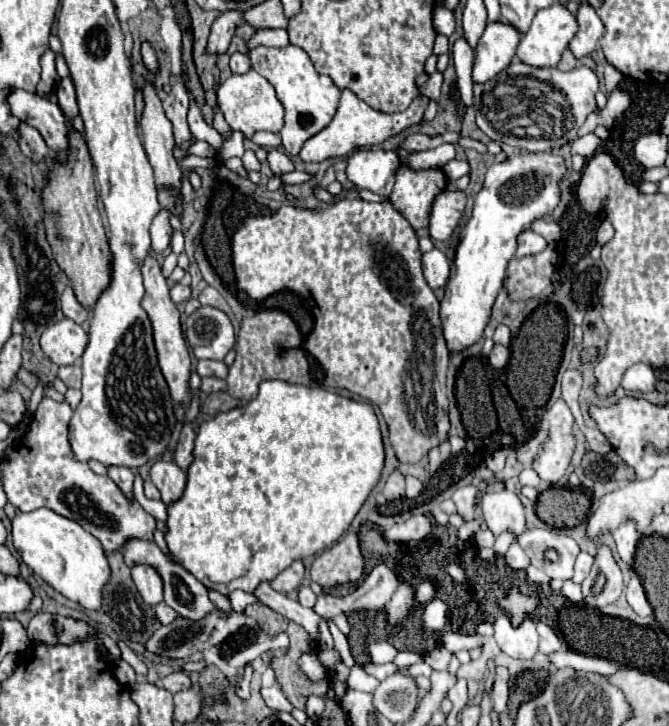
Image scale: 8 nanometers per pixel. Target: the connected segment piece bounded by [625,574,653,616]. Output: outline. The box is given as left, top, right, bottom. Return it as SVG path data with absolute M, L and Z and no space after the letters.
M637 574L631 576L625 594L627 594L627 602L631 604L631 608L633 608L639 616L649 616L649 614L653 614L653 612L651 612L651 604L649 604L649 600L647 600L647 596L645 596L643 584L641 584L641 580L639 580Z

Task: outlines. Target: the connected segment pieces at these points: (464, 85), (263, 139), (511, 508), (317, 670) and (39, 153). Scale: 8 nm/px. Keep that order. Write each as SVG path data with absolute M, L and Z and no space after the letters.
M459 38L453 44L453 62L457 70L457 86L461 92L461 102L465 108L473 106L473 82L471 82L471 70L473 70L473 50L465 42L465 38Z
M257 132L253 138L251 138L257 146L261 148L267 148L267 150L273 150L273 148L279 148L281 146L281 138L273 132Z
M507 488L499 492L485 492L483 496L483 516L491 532L497 536L503 530L513 530L521 534L525 530L525 512L519 496Z
M313 652L301 654L301 658L297 660L297 666L311 682L321 682L327 678L327 668L317 660L317 656Z
M23 122L23 134L19 134L17 144L21 148L21 152L33 160L45 158L49 154L47 144L43 142L43 136L39 134L39 130L35 130L33 126L29 126L27 122Z

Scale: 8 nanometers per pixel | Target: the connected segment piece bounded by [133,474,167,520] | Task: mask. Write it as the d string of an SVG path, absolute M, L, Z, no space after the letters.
M139 474L135 476L135 488L133 488L133 494L135 494L135 500L145 508L145 512L149 512L151 516L155 516L157 520L165 520L167 518L167 506L159 500L149 500L145 498L143 494L144 481L139 478Z

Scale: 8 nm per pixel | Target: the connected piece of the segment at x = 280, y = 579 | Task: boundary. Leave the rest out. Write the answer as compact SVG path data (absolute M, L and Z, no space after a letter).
M295 560L289 568L285 568L273 582L271 586L281 592L281 594L289 594L293 590L297 590L301 586L301 580L303 580L303 574L305 574L305 566L301 560Z

